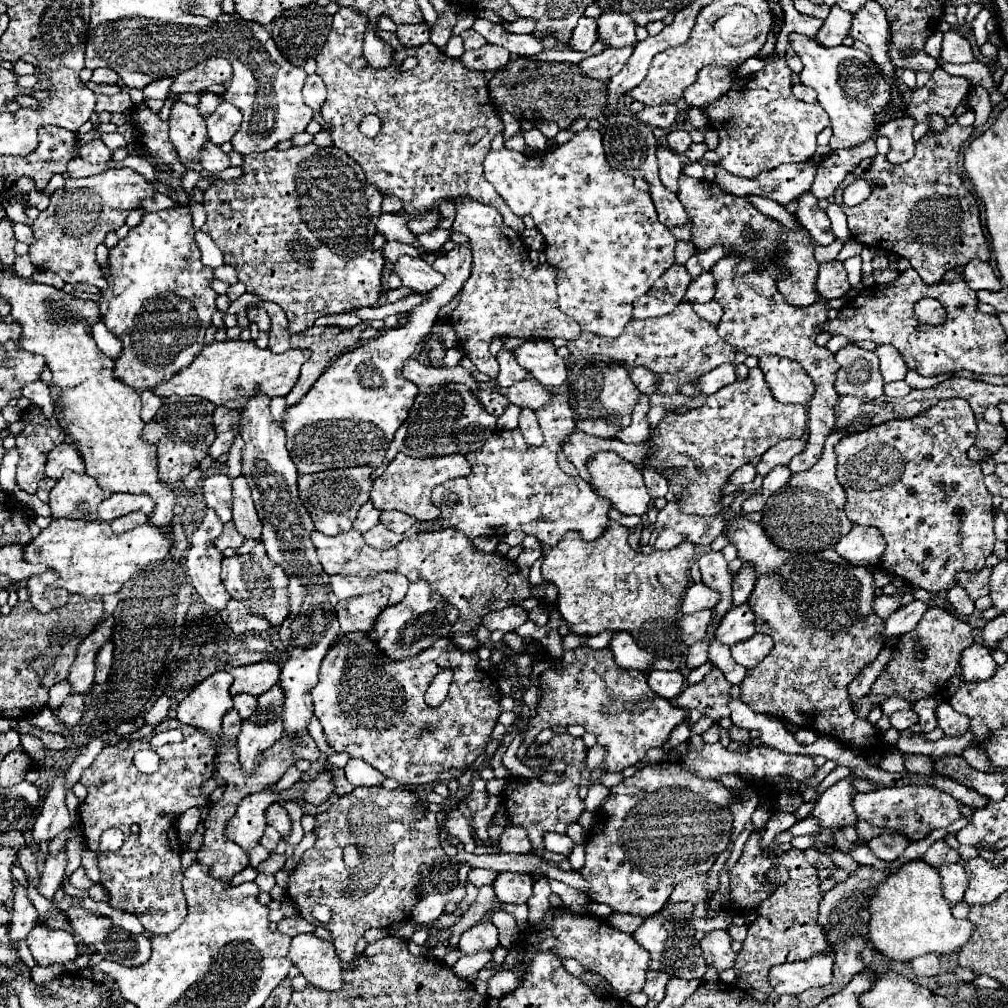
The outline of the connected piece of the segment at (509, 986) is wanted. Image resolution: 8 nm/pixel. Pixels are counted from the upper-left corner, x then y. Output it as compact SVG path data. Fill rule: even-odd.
M519 967L519 971L505 971L505 969L497 969L491 979L489 979L489 997L499 997L503 993L509 993L517 987L517 975L523 977L523 967Z

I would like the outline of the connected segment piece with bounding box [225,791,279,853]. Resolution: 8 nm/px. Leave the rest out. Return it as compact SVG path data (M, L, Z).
M261 791L245 797L237 805L237 813L227 823L227 839L237 843L245 853L251 853L265 831L265 809L279 799L275 791Z

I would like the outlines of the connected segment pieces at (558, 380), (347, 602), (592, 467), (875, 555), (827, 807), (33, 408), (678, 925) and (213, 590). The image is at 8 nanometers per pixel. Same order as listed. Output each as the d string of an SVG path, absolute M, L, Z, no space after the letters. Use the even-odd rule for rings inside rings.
M525 341L513 349L513 357L545 387L557 387L567 379L565 359L555 353L551 341Z
M383 587L371 595L359 595L351 599L343 599L337 603L337 619L341 623L341 631L365 631L373 629L377 617L388 606L390 589Z
M601 451L601 453L595 453L591 459L589 459L589 465L587 465L589 473L591 473L591 485L607 499L611 499L613 507L617 511L621 511L623 515L643 515L649 507L649 501L651 501L651 495L643 483L643 475L641 475L641 469L635 467L633 463L625 461L623 457L619 457L617 453L613 451Z
M853 525L853 529L839 539L835 551L851 565L879 565L885 541L875 527Z
M841 779L835 785L827 787L813 809L813 817L819 819L821 831L815 837L815 849L823 849L829 845L833 831L843 825L853 825L857 815L853 811L853 795L857 793L855 783L851 779Z
M29 405L23 411L23 421L25 429L17 435L21 455L17 465L17 485L27 493L35 493L39 481L45 477L49 451L61 445L67 433L55 415L45 417L37 405Z
M667 903L659 913L653 913L643 921L643 925L633 933L637 943L651 953L651 969L665 971L669 977L679 979L701 979L707 965L695 939L695 927L691 925L693 905L691 903Z
M207 509L201 527L191 537L191 547L185 551L185 567L187 567L191 585L197 587L197 593L201 599L217 611L225 609L225 605L231 599L221 579L217 577L217 571L221 571L223 553L217 551L215 539L221 533L221 529L223 529L223 523L215 517L213 509Z

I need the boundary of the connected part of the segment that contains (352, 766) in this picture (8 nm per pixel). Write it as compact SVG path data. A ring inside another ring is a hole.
M351 759L345 765L345 775L347 781L353 785L363 785L363 787L373 787L373 785L381 785L383 783L383 775L377 773L377 769L373 769L369 763L361 761L361 759Z

